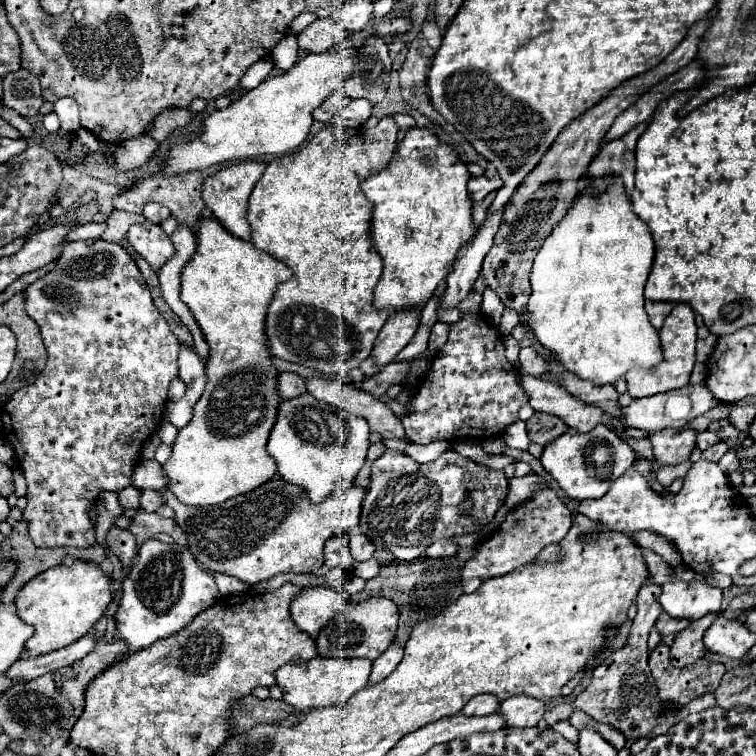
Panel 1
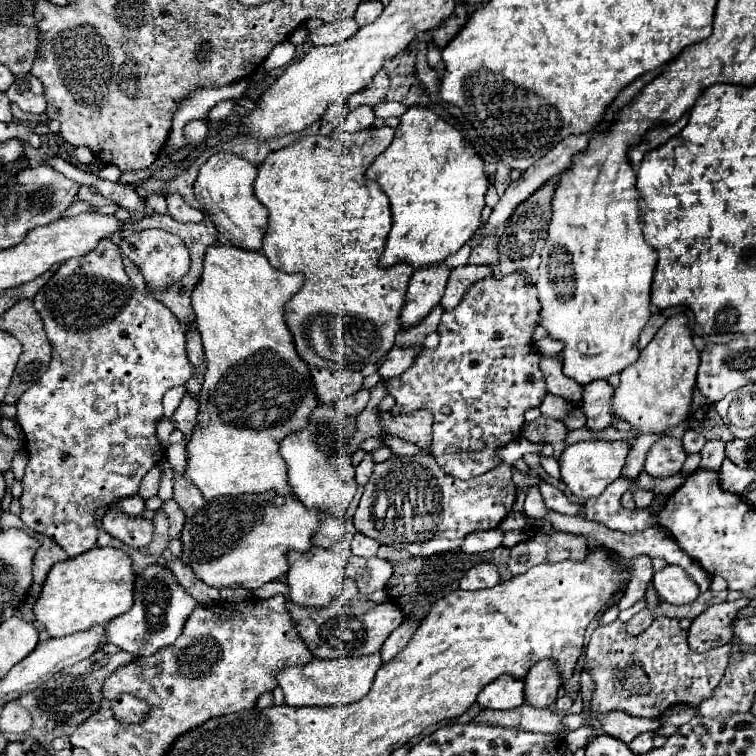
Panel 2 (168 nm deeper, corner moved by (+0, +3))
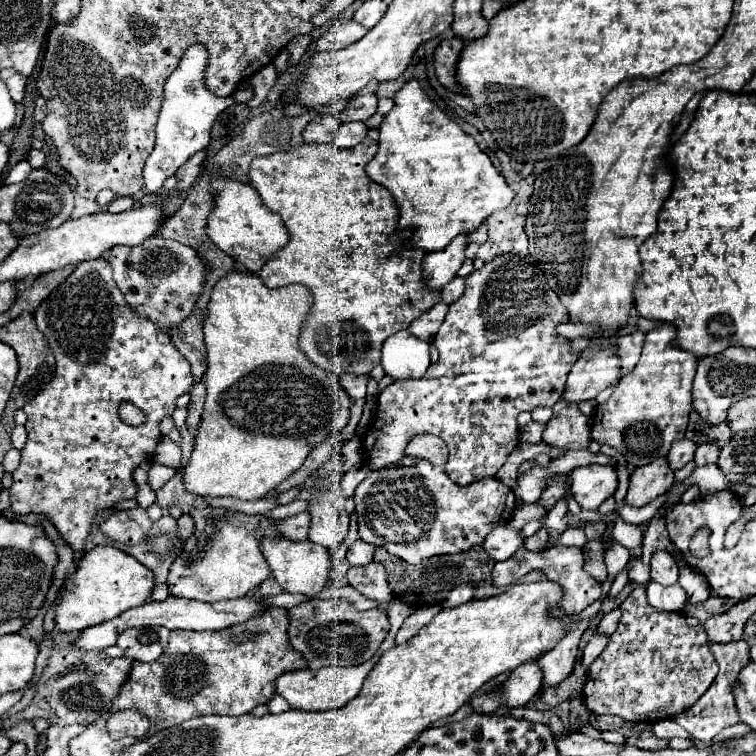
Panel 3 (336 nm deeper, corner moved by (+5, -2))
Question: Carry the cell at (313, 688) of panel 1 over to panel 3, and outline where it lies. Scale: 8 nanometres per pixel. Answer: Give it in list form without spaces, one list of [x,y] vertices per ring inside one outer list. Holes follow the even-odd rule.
[[[389,631],[389,637],[379,647],[379,653],[371,661],[367,661],[363,665],[355,665],[355,667],[323,667],[323,669],[317,669],[317,671],[303,669],[303,671],[283,673],[277,679],[277,693],[281,697],[285,697],[287,703],[293,709],[303,709],[303,711],[331,711],[331,709],[339,709],[339,707],[347,705],[351,699],[355,699],[359,695],[361,685],[363,685],[367,673],[379,661],[379,655],[383,655],[387,649],[391,649],[395,645],[393,639],[395,639],[395,633]]]

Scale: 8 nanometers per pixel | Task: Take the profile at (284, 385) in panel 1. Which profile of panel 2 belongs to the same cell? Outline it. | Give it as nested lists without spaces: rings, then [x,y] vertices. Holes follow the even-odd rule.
[[[310,368],[312,386],[322,404],[344,400],[362,388],[362,374],[352,370],[328,370],[328,368]]]

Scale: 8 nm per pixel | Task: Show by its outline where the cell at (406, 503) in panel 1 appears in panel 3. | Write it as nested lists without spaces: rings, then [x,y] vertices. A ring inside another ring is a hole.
[[[403,459],[397,467],[373,471],[355,491],[359,537],[385,547],[391,555],[417,565],[433,555],[455,555],[481,545],[497,527],[509,523],[517,497],[499,479],[481,479],[467,487],[449,479],[443,467],[429,461]]]

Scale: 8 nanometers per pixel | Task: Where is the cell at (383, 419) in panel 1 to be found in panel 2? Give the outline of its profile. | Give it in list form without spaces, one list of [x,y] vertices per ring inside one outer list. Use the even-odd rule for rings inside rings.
[[[390,410],[378,412],[380,426],[386,434],[408,440],[422,450],[430,450],[430,434],[432,434],[432,416],[430,412],[414,412],[414,414],[392,414]]]

